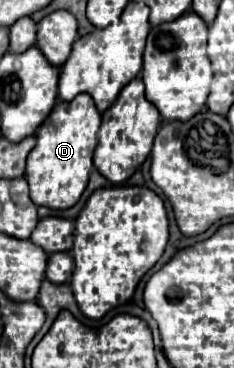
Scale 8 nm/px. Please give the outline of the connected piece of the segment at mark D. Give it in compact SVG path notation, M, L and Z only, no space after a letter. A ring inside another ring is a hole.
M80 93L70 103L60 101L54 105L52 113L40 125L36 133L36 147L28 155L26 181L30 185L30 199L36 205L50 209L68 209L78 203L82 191L88 185L88 175L92 169L92 153L98 145L100 113L94 107L90 95Z

